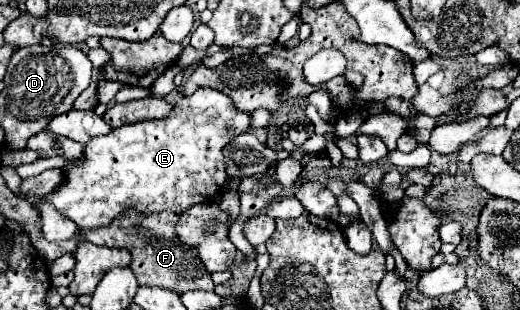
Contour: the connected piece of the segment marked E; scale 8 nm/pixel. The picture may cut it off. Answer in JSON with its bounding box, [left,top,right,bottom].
[45,87,251,229]

